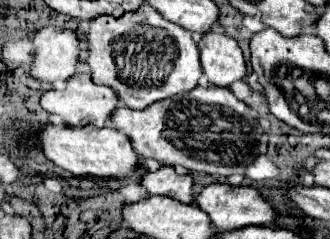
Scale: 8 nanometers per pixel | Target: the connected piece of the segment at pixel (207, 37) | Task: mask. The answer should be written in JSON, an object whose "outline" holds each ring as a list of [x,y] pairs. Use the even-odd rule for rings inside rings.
{"outline":[[[208,30],[200,36],[198,48],[202,70],[212,84],[228,86],[244,78],[246,62],[234,38],[216,30]]]}

